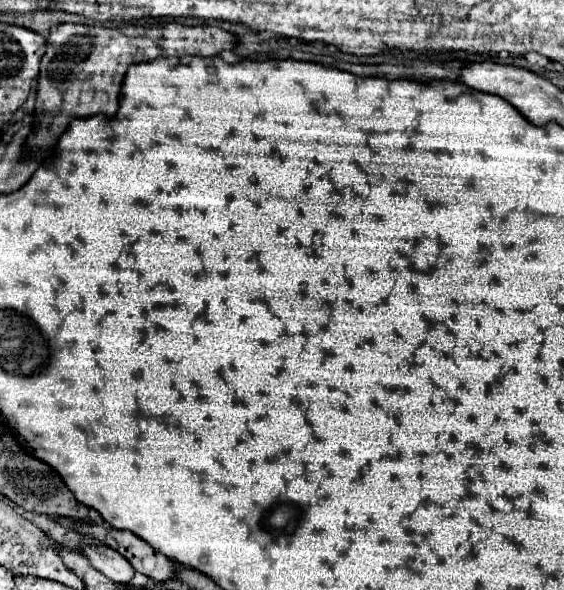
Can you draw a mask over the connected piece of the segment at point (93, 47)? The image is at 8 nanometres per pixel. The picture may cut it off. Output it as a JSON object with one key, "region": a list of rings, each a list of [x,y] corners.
{"region":[[[58,24],[46,40],[46,54],[42,56],[38,76],[38,106],[36,128],[28,138],[34,152],[50,154],[58,136],[74,118],[106,114],[112,118],[118,110],[118,92],[130,64],[136,62],[140,50],[136,48],[136,26],[124,24],[116,28],[86,26],[86,24]]]}

